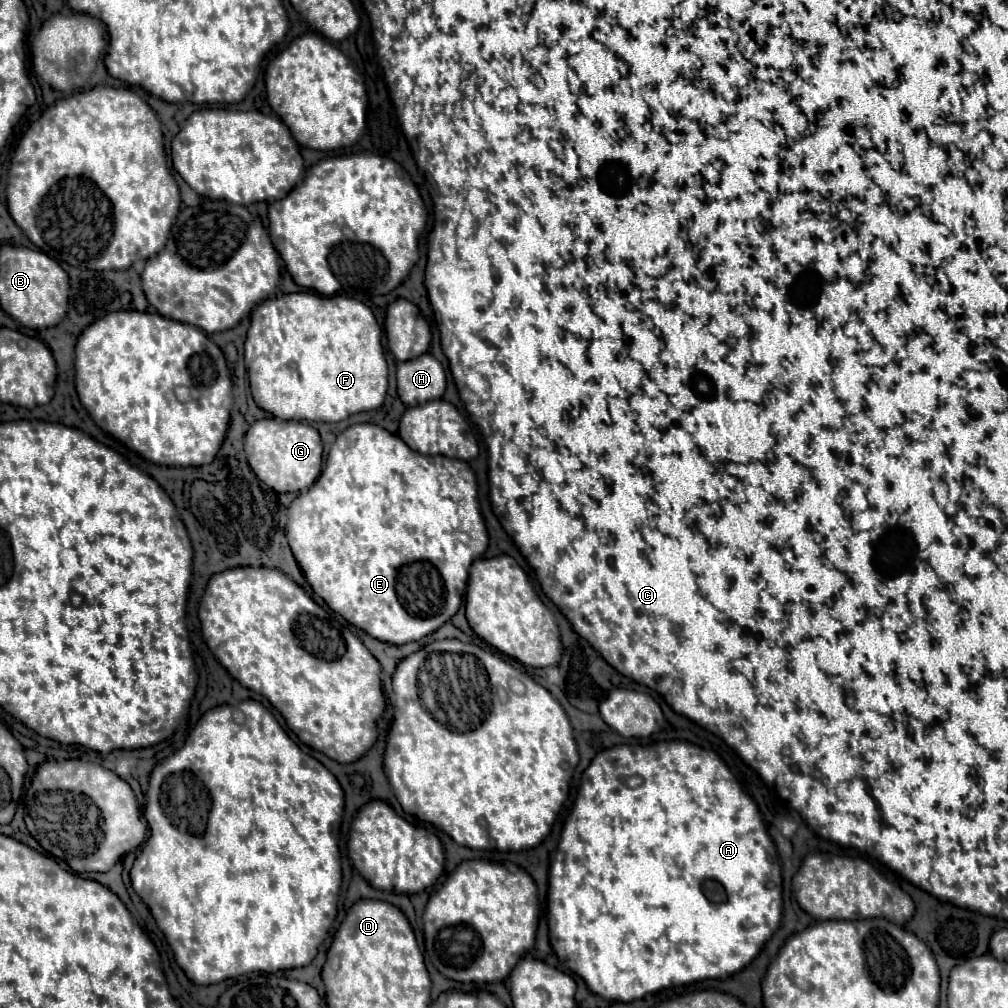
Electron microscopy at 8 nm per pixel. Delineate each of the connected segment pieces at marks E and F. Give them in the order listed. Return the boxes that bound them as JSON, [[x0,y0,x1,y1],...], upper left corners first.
[[286,423,488,645],[244,293,388,423]]

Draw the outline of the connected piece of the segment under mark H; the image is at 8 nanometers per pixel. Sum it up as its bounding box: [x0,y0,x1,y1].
[396,353,446,407]

